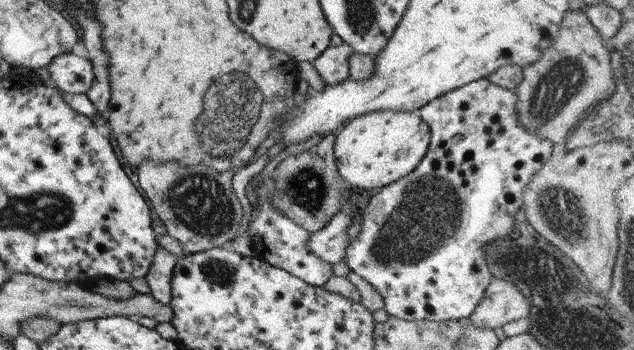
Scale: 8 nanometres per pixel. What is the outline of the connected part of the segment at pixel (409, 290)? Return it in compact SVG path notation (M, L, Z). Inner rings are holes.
M486 78L481 80L471 81L469 84L454 88L447 91L441 96L437 96L433 100L427 102L419 109L421 120L425 122L426 127L429 129L429 140L425 156L421 159L421 162L417 166L406 174L399 178L395 182L384 186L369 200L369 204L364 209L362 220L357 232L357 236L351 239L351 242L347 244L345 248L345 256L343 256L343 262L345 266L349 266L349 270L354 272L365 280L367 284L371 284L377 294L383 298L383 310L387 312L388 316L395 316L395 318L405 321L458 321L462 323L466 318L471 316L473 308L479 304L479 300L483 298L483 292L485 288L489 286L491 282L491 272L485 264L485 244L487 242L495 242L495 240L501 240L505 236L509 236L513 232L513 224L515 219L521 217L521 208L523 206L523 192L525 192L525 186L529 184L529 180L533 178L533 174L549 160L551 156L551 150L553 146L549 140L543 138L543 136L533 134L533 132L527 132L519 120L517 120L517 104L516 92L510 91L495 84L491 84Z

